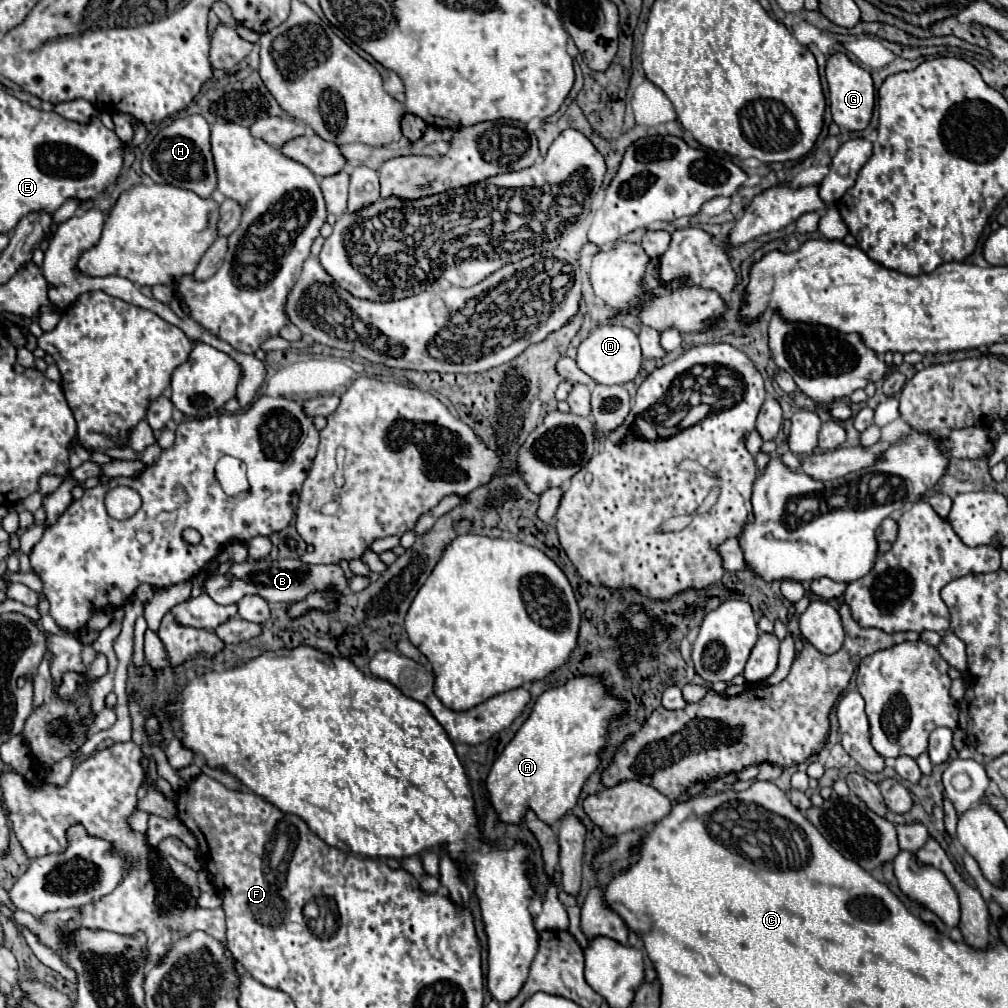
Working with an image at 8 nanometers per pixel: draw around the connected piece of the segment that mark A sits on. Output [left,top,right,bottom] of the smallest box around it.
[486,676,626,826]

